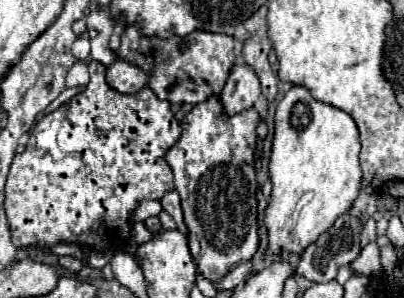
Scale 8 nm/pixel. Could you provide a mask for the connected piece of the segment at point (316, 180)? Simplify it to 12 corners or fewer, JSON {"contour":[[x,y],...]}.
{"contour":[[277,104],[269,254],[303,252],[361,188],[355,120]]}

